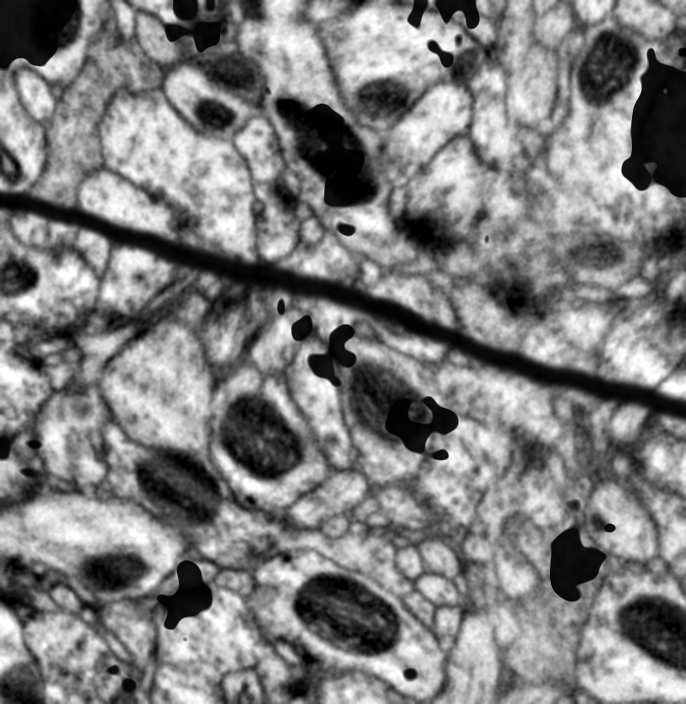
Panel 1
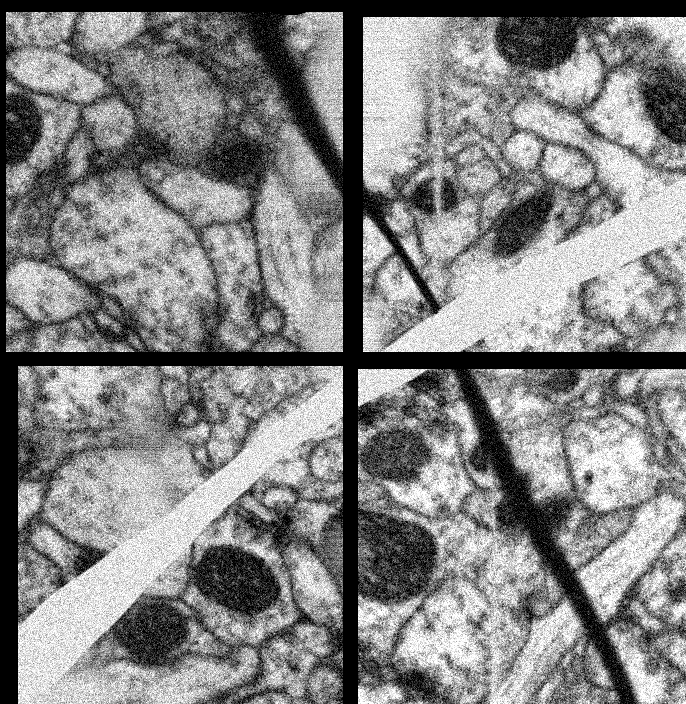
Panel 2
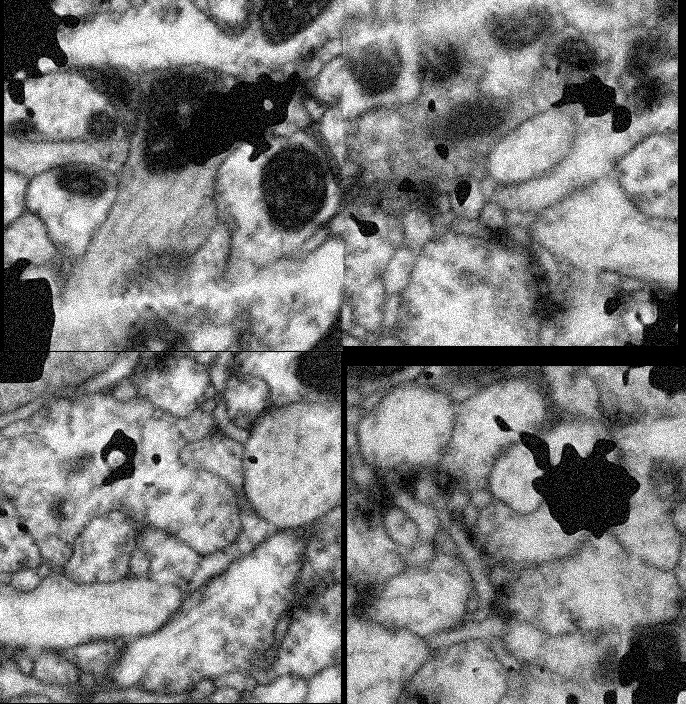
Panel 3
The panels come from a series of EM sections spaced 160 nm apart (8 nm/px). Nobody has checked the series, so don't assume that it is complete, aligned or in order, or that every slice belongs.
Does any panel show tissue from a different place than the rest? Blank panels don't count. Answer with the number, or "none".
none

